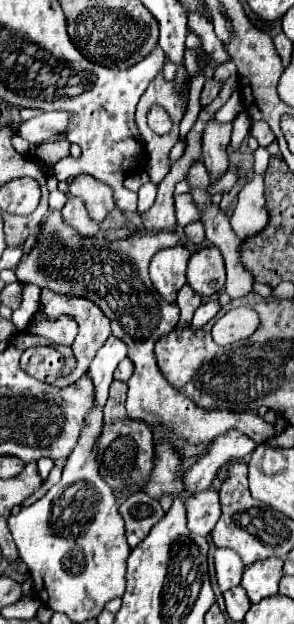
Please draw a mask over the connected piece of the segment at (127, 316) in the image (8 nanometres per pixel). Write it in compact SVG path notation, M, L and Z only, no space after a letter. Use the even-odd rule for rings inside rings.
M48 210L36 234L36 244L32 246L28 256L18 264L16 276L22 284L34 284L38 288L54 290L56 294L72 294L78 298L86 298L108 316L112 324L112 334L126 342L128 358L134 362L134 374L128 380L126 400L126 410L130 418L144 420L150 426L170 426L178 436L194 444L212 442L216 436L232 428L238 428L256 444L262 444L278 436L274 424L268 424L264 418L252 412L236 414L226 410L200 408L182 392L174 390L174 386L170 386L170 382L166 382L166 378L162 378L162 372L158 370L154 358L154 344L160 336L176 328L180 308L176 302L166 302L154 290L148 276L148 264L158 250L178 242L180 234L176 230L144 232L114 242L100 236L82 238L72 226L64 224L60 210Z

